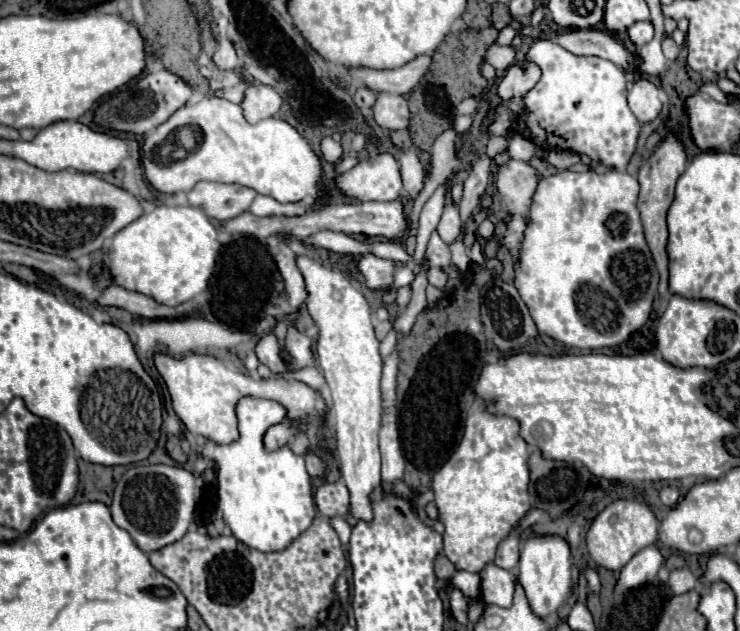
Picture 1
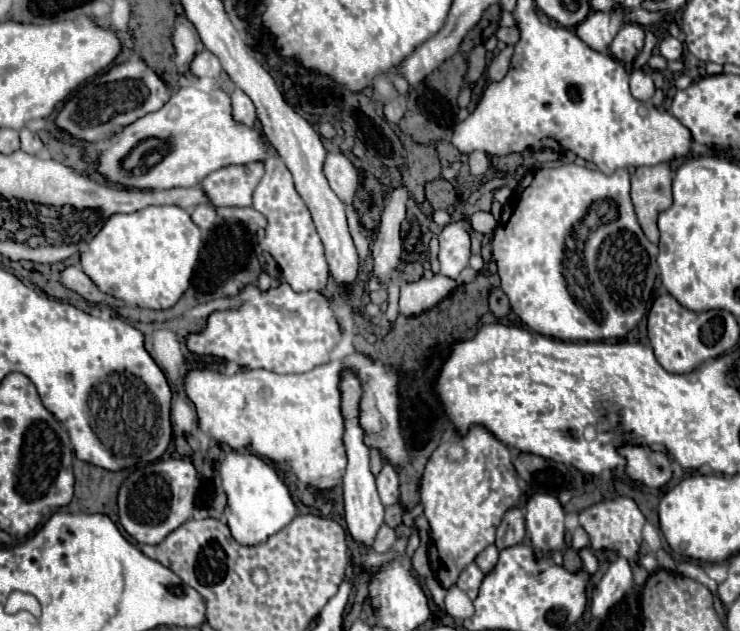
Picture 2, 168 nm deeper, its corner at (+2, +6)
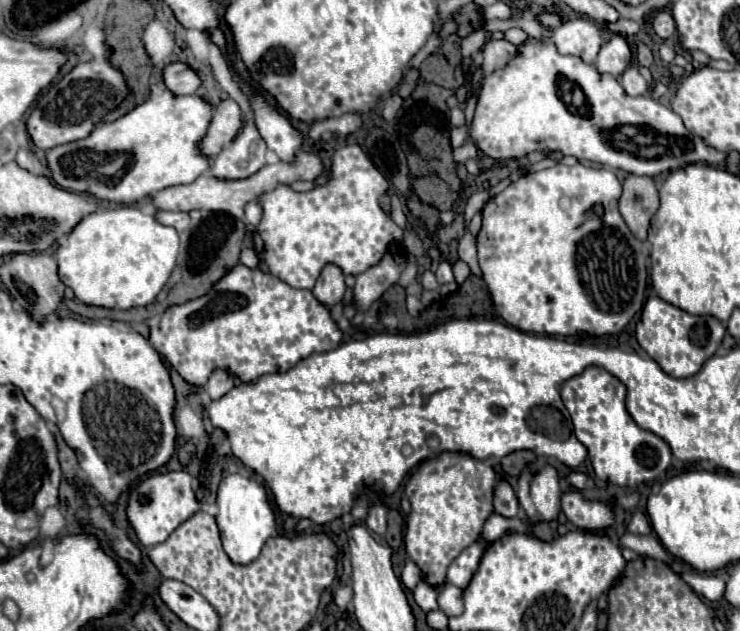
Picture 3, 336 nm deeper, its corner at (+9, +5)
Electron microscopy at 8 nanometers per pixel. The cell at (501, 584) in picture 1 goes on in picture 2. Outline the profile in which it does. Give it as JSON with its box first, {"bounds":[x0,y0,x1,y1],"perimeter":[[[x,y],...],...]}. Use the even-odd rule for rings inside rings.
{"bounds":[476,544,498,574],"perimeter":[[[490,544],[486,550],[482,550],[482,554],[478,554],[478,558],[476,558],[476,564],[482,568],[484,574],[492,572],[496,562],[498,562],[498,550],[494,544]]]}

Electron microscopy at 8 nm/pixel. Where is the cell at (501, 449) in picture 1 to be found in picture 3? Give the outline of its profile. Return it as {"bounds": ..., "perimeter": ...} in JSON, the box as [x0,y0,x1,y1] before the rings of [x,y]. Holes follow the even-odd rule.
{"bounds":[405,451,497,587],"perimeter":[[[443,451],[429,457],[411,473],[405,485],[405,495],[411,501],[405,547],[425,583],[431,587],[445,583],[445,573],[451,561],[479,539],[485,521],[493,513],[495,485],[497,475],[491,465],[459,451]]]}

